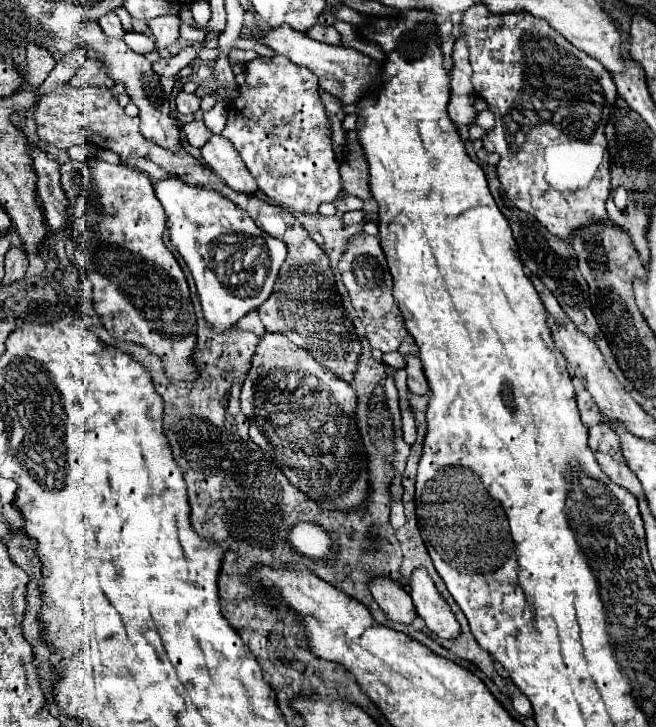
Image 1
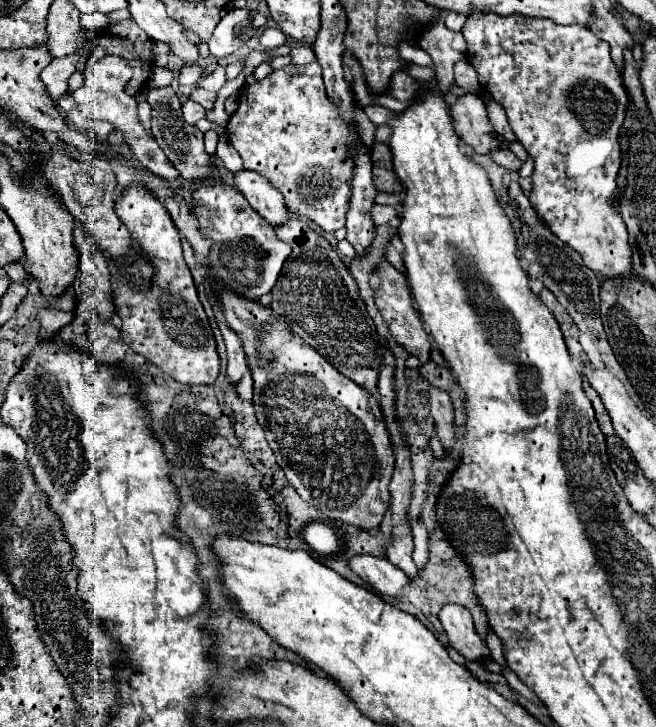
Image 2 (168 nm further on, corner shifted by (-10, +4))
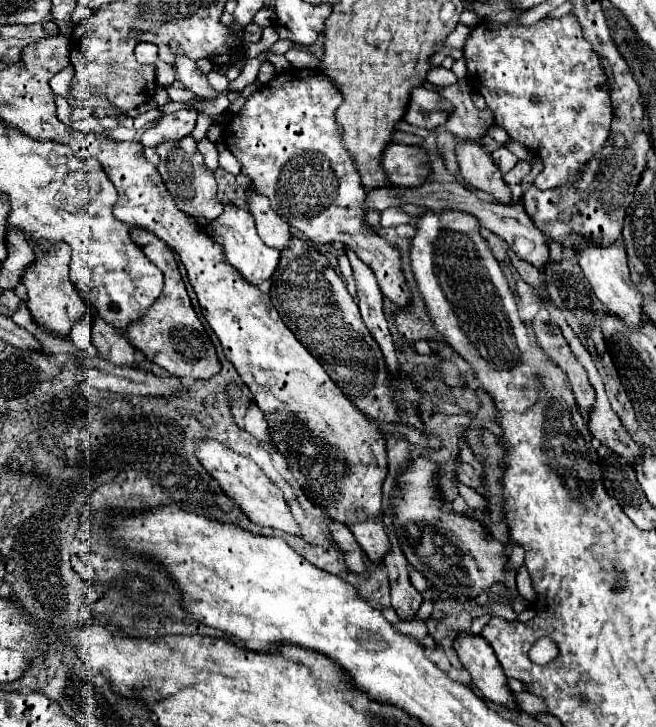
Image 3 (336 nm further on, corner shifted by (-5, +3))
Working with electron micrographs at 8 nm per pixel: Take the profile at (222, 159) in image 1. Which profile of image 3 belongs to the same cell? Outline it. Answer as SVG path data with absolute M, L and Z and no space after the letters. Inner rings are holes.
M243 188L243 194L245 194L249 210L255 218L257 232L259 232L261 240L267 246L275 246L277 250L287 248L289 238L291 238L287 222L283 218L279 218L279 214L271 208L269 200L265 196L257 194L253 188Z

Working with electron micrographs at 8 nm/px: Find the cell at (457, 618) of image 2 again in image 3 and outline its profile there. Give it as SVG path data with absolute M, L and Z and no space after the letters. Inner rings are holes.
M463 632L455 638L453 648L461 664L471 672L473 684L483 692L485 698L517 710L513 692L507 686L507 676L503 674L503 668L499 666L499 660L495 658L491 646L487 646L485 638Z

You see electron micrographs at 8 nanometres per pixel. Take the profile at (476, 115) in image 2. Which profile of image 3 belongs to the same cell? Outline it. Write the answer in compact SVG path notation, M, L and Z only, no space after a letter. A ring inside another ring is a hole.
M457 138L455 154L459 160L461 176L477 190L493 192L497 194L497 200L507 204L511 198L509 186L501 178L501 170L497 162L493 160L491 152L487 152L483 146L479 146L477 140L461 140Z

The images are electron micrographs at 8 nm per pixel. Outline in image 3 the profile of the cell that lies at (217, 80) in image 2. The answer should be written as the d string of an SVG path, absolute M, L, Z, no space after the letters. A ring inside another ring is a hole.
M173 86L167 89L171 101L184 102L194 98L194 94L187 89L178 89Z

